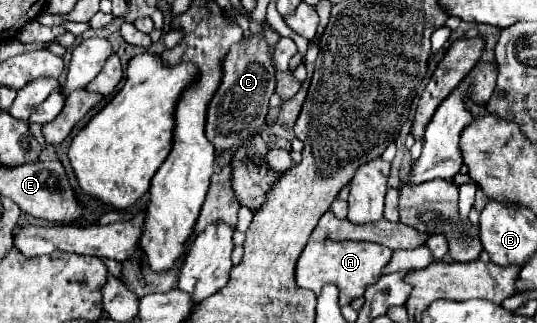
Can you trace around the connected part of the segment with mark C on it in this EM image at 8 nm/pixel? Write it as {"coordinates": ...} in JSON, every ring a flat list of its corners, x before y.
{"coordinates":[[264,20,262,30,258,34,252,34,234,48,230,48,224,64,222,84,210,102,206,120,206,136,216,150,236,148,252,134,256,134,264,124,268,112,268,100,276,90,276,70,272,66,270,54,276,50,278,40,280,34]]}

